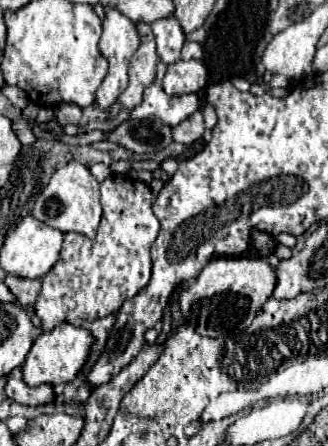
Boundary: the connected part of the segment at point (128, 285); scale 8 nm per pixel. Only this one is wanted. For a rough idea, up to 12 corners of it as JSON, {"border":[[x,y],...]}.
{"border":[[101,182],[95,240],[65,234],[43,330],[115,314],[151,280],[155,194]]}

